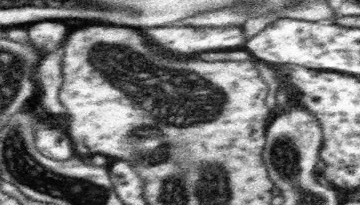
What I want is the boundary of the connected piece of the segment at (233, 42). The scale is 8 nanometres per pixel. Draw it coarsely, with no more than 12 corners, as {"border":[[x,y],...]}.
{"border":[[149,28],[177,58],[243,48],[241,28]]}

